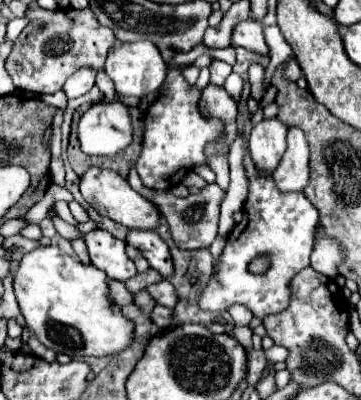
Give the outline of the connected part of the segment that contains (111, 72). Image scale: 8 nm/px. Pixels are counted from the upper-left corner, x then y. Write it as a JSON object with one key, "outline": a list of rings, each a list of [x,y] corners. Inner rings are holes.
{"outline":[[[117,40],[115,46],[109,50],[109,56],[105,62],[105,72],[113,80],[119,94],[143,98],[161,88],[165,74],[167,74],[167,64],[163,62],[161,54],[157,52],[157,46],[149,44],[149,40],[141,40],[141,42],[133,42],[133,44],[125,44],[125,42]]]}

